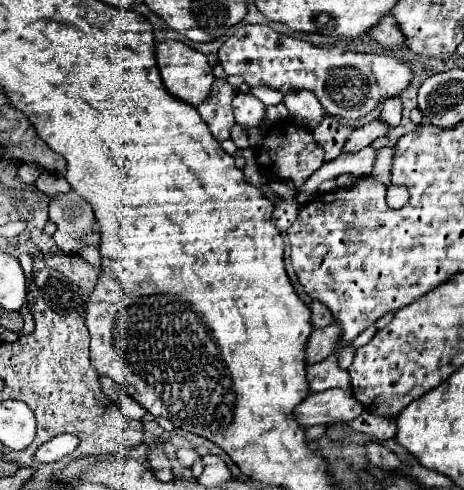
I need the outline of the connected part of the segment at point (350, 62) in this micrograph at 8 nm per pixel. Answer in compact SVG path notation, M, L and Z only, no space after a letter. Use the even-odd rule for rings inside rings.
M243 25L217 53L227 75L241 75L251 87L271 87L289 95L293 91L313 91L329 115L355 121L373 111L383 99L399 95L411 81L411 69L395 57L359 57L337 47L315 47L309 41L273 31L269 25Z

